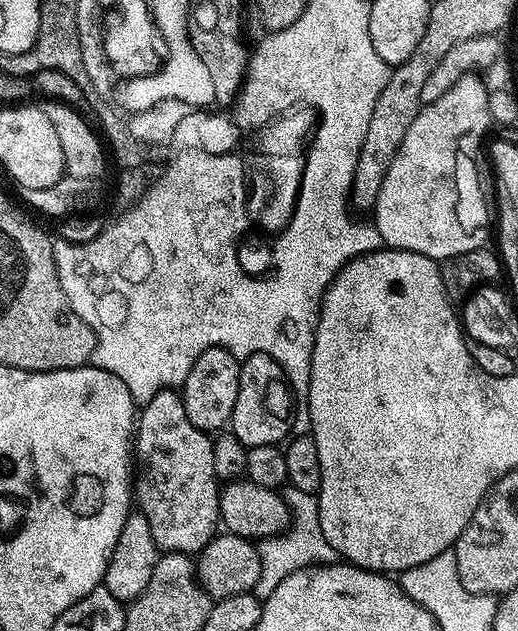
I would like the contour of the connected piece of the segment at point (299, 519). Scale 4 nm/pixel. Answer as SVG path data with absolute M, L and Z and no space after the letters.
M289 486L283 490L282 496L292 513L292 524L287 533L278 537L266 537L259 542L260 562L262 571L258 575L258 583L255 594L259 601L264 601L270 595L274 595L274 587L286 579L286 575L294 575L294 571L302 571L311 565L331 565L337 560L338 554L330 543L326 543L326 535L322 535L322 523L320 522L320 502L317 494L298 491Z

